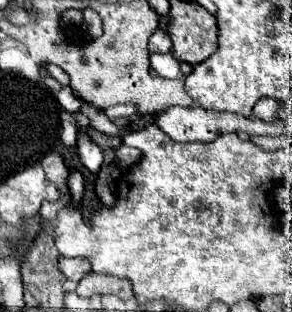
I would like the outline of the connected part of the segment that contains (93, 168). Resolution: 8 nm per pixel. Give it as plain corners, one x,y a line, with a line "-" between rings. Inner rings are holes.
81,136
79,142
77,142
77,154
79,154
81,164
83,164
89,172
93,172
93,174
99,172
99,168
101,168
101,164
103,164
103,152
101,152
101,148
99,148
97,144
93,144
89,138

